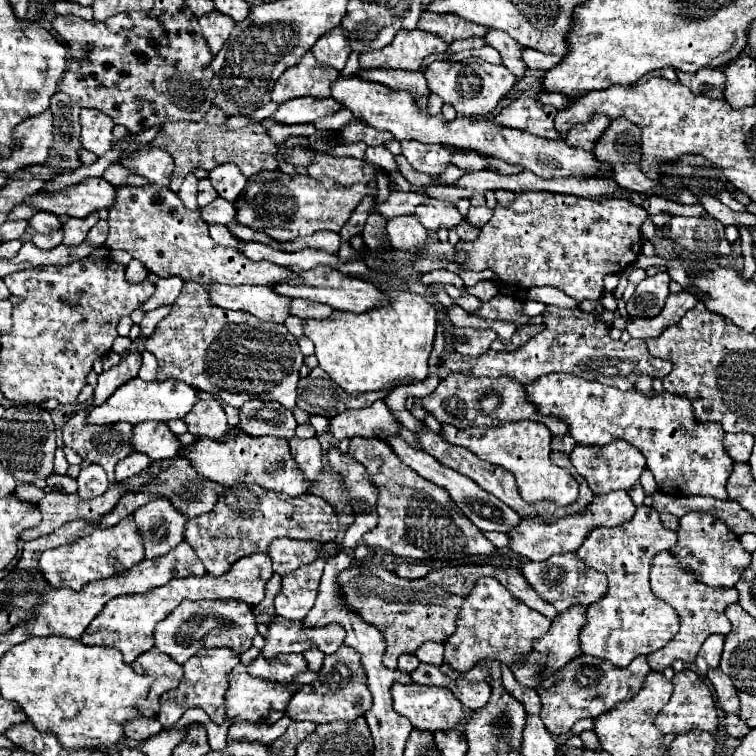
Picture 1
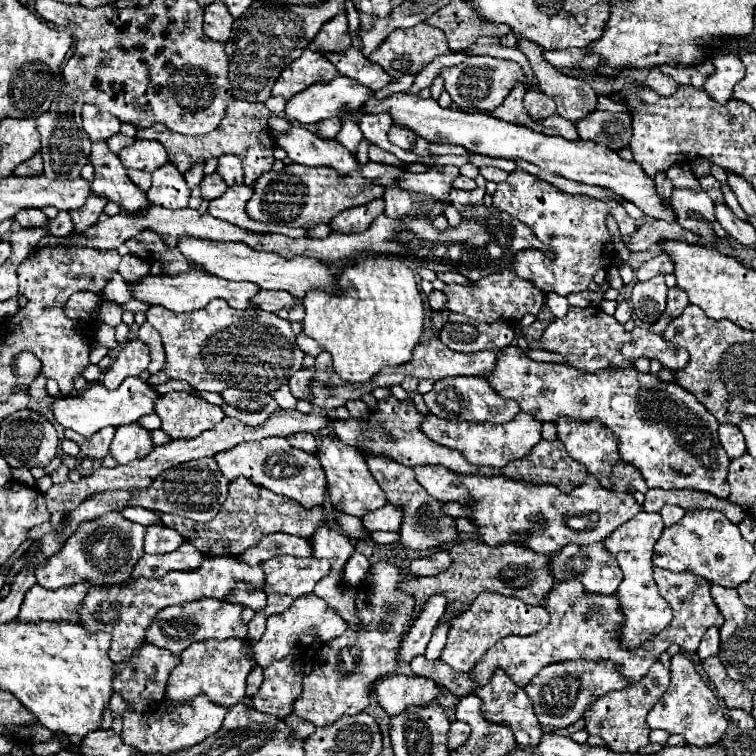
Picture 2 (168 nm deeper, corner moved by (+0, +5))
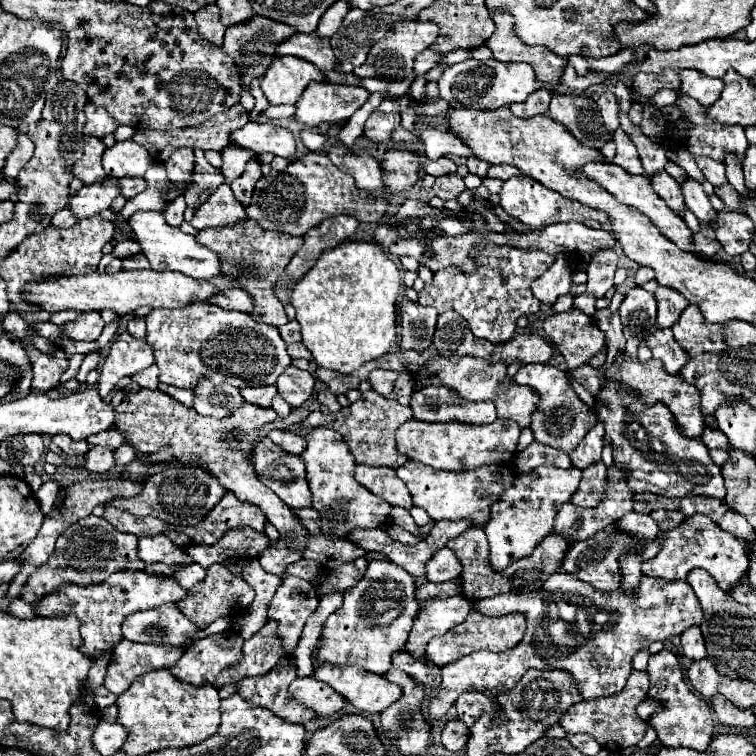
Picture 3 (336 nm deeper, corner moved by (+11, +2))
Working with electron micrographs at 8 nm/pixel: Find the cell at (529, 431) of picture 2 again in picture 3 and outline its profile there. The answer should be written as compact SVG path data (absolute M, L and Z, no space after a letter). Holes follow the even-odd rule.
M409 420L397 430L397 448L407 454L411 460L427 464L437 470L455 470L461 472L465 468L479 468L489 464L505 464L511 462L521 428L513 424L513 420L495 420L493 424L475 426L461 422L421 422Z

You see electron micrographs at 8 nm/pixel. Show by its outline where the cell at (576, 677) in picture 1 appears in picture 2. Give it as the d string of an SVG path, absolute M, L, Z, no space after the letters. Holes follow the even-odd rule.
M564 661L564 663L552 663L544 667L524 687L524 691L534 705L534 713L542 727L542 733L552 733L552 731L566 729L568 725L576 723L586 713L586 709L590 709L590 705L602 695L624 689L626 685L628 683L624 681L624 677L620 679L620 675L616 673L616 667L610 661L602 661L602 663Z

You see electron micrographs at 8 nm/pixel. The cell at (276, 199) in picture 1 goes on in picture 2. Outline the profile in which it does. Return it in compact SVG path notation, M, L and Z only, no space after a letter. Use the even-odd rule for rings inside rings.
M298 163L286 165L280 172L268 171L264 173L256 185L254 195L246 205L246 213L262 223L280 223L288 227L302 227L310 229L318 223L328 223L338 213L366 205L382 195L382 189L372 181L364 181L352 173L352 177L338 173L334 167L306 167Z

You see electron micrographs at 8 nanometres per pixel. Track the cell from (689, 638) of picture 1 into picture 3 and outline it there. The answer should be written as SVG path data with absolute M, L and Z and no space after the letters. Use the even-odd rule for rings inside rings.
M557 572L535 592L485 598L485 600L475 602L475 608L481 614L489 614L489 616L521 612L527 618L527 632L515 648L509 648L505 652L481 650L481 652L473 652L469 656L463 656L453 664L443 666L441 690L435 694L435 698L429 704L431 718L443 718L449 712L451 704L457 700L457 696L461 696L463 692L477 690L487 696L499 696L499 694L509 692L521 680L525 670L529 670L529 668L539 668L539 670L559 668L559 670L571 672L579 684L579 692L583 696L583 700L613 696L623 690L629 674L633 672L633 664L631 664L633 656L639 650L649 648L651 642L655 642L655 640L667 640L673 636L681 636L687 628L699 626L703 622L701 604L697 600L693 588L687 582L679 582L679 580L667 582L667 580L657 580L657 578L649 578L649 576L641 578L639 592L627 594L627 592L601 592L581 580L575 580L573 576L569 576L565 572Z

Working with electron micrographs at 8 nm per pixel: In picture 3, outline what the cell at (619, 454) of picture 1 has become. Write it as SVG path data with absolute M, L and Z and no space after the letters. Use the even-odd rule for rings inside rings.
M525 364L515 374L515 380L519 384L535 388L541 396L541 402L539 402L537 410L533 412L533 424L531 424L531 430L533 430L537 442L559 448L565 454L571 454L579 446L579 442L585 438L585 434L597 424L597 418L589 412L589 406L579 400L579 396L569 386L567 376L561 368L553 368L547 364Z

